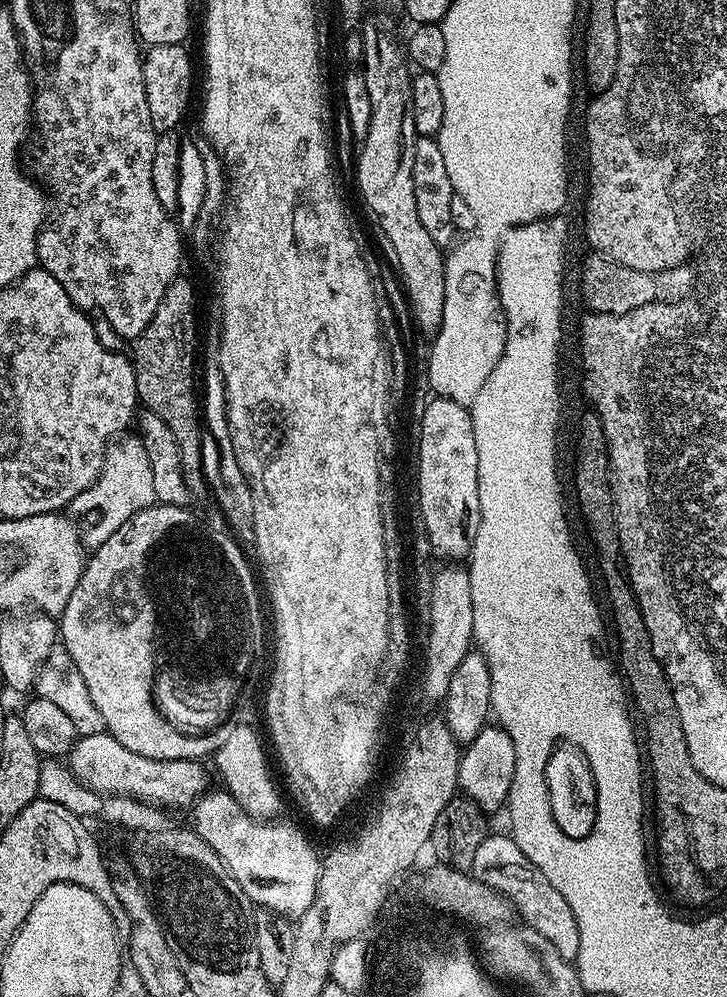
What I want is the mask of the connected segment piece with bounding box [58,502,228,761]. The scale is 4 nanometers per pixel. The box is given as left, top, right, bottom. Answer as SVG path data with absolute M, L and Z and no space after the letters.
M155 503L148 508L138 510L102 546L98 546L87 557L82 578L78 578L78 586L74 586L74 594L70 594L70 602L66 602L66 610L58 618L58 640L74 658L74 666L78 666L82 679L90 690L90 699L98 706L98 714L102 714L104 727L111 736L126 750L134 750L134 754L142 754L146 758L159 760L199 760L204 756L211 757L226 742L228 728L221 726L203 734L193 734L178 730L156 709L152 698L152 645L156 633L156 609L152 605L151 595L146 587L144 559L150 550L152 540L156 540L164 532L170 522L185 521L187 507L179 508L169 504Z

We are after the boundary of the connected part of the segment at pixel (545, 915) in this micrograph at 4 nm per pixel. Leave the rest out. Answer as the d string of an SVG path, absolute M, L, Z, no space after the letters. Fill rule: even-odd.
M488 835L474 854L470 872L482 882L486 882L486 886L490 886L501 892L506 898L510 898L519 919L524 919L521 921L527 927L538 930L538 934L542 934L542 938L546 938L546 942L550 942L550 946L554 946L554 950L558 950L558 954L562 954L562 958L575 961L580 935L574 923L574 910L566 903L566 898L562 898L562 894L558 894L558 890L554 890L553 885L545 883L544 876L528 864L526 854L522 854L522 850L518 850L511 835Z

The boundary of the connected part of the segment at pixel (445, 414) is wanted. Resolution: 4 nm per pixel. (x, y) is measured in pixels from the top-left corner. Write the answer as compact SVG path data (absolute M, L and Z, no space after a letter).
M433 397L427 403L424 440L422 440L422 496L425 532L431 553L445 560L460 560L471 551L478 534L478 446L474 442L471 411L444 397Z

